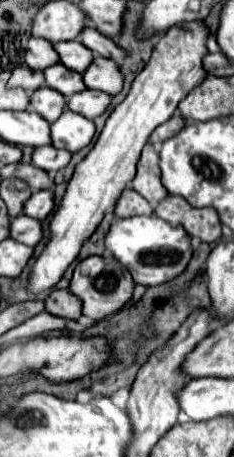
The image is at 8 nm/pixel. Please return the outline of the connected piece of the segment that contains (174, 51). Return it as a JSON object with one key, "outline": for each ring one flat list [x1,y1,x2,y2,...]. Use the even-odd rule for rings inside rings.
{"outline":[[179,23,173,25,153,47,151,59,145,69,135,77,127,97,119,103,109,115,95,147,87,153,87,157,77,165,65,197,61,205,53,213,51,221,51,241,43,255,35,261,33,271,29,275,27,289,33,293,41,293,53,289,65,269,75,261,83,241,97,229,103,221,107,209,115,207,117,199,129,187,135,177,135,165,139,161,141,149,147,143,149,135,165,123,177,109,179,101,197,85,201,85,207,77,201,59,209,53,207,49,209,27,201,23]]}

